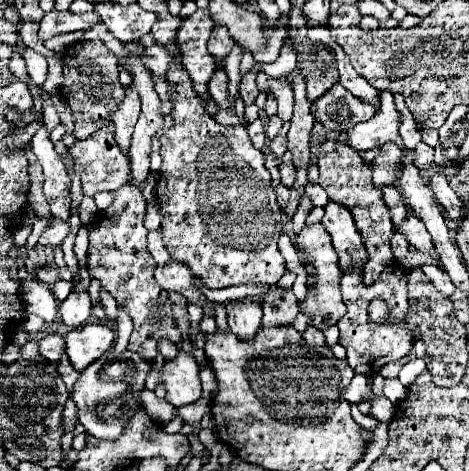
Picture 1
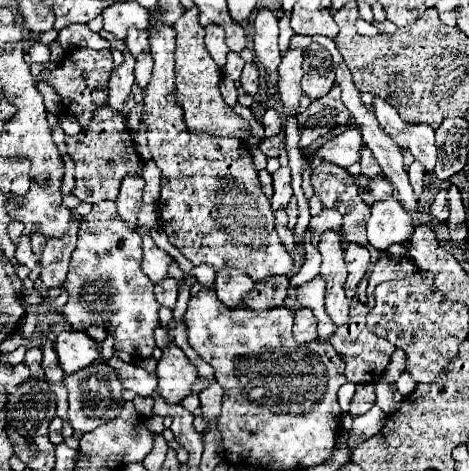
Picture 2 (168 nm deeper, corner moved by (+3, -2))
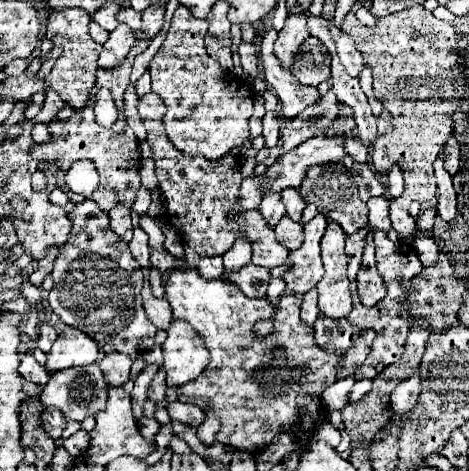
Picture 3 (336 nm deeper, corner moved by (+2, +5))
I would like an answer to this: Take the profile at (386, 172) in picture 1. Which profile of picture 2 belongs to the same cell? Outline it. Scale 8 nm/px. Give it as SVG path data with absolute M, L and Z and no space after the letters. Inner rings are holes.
M361 147L359 165L361 165L361 173L367 175L367 177L371 177L371 179L379 177L379 173L381 173L381 167L377 167L377 161L373 159L373 153L367 147Z

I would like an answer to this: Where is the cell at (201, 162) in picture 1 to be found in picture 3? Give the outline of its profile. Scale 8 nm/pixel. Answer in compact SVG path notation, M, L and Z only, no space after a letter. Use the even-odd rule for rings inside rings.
M148 92L138 102L138 112L148 132L148 144L154 154L156 174L160 182L160 192L166 200L166 216L164 220L180 234L182 242L198 252L200 256L222 256L230 246L234 246L236 238L248 238L254 252L254 264L264 268L282 266L290 254L290 250L278 244L274 230L266 224L258 210L240 208L240 182L244 176L240 174L240 162L234 154L224 154L218 160L208 160L204 156L192 156L174 148L174 144L166 138L164 130L164 112L166 106L156 96L156 92ZM236 210L236 216L228 216L228 212Z

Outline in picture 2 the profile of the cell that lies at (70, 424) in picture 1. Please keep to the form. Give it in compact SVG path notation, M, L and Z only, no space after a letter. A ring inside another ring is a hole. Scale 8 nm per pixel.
M53 417L51 425L49 425L49 439L53 445L63 443L63 435L61 435L61 427L63 427L63 419L61 417Z

